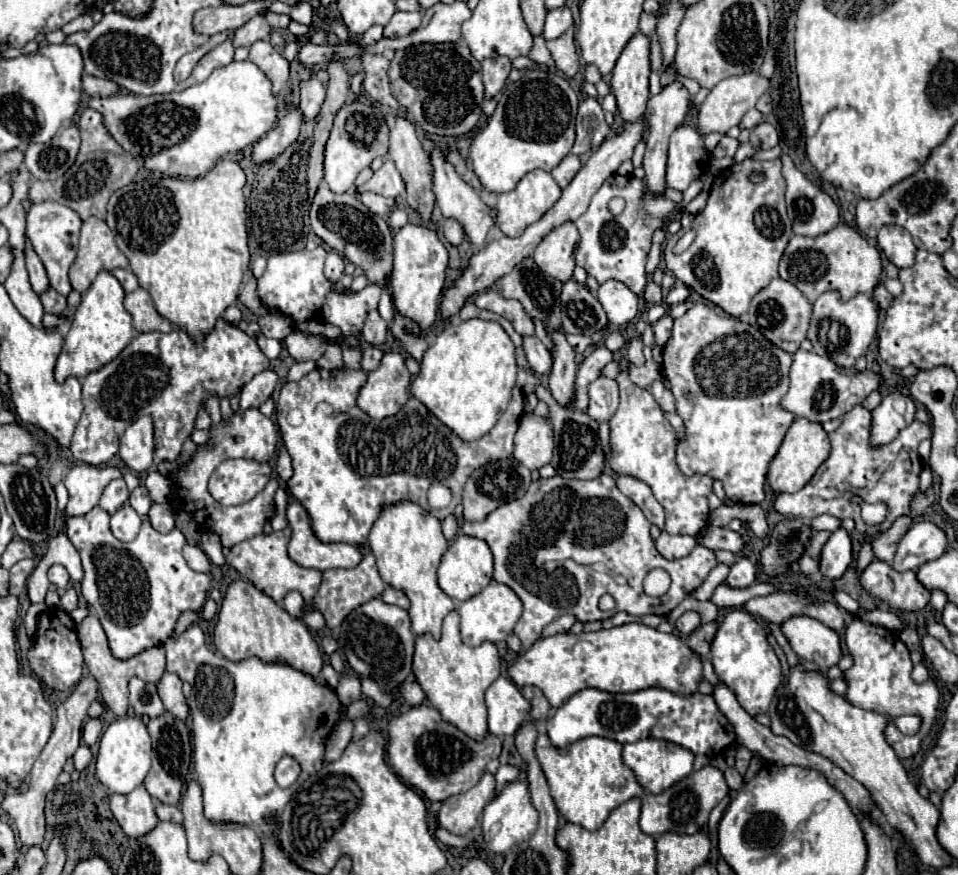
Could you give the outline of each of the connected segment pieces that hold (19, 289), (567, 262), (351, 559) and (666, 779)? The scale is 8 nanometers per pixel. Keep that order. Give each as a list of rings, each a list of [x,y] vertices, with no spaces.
[[[13,251],[15,261],[11,267],[11,275],[5,281],[5,289],[11,295],[13,305],[17,307],[17,311],[35,327],[43,327],[41,325],[41,317],[43,317],[43,305],[37,297],[37,293],[31,289],[29,285],[29,277],[27,277],[27,269],[25,269],[25,259],[19,251]]]
[[[563,223],[561,227],[555,227],[547,237],[543,237],[533,253],[537,267],[563,283],[569,281],[575,267],[573,251],[577,241],[579,233],[573,223]]]
[[[291,501],[287,507],[287,521],[293,529],[289,541],[289,555],[303,567],[327,571],[333,567],[357,567],[363,559],[361,551],[349,543],[323,543],[317,539],[309,513],[299,501]]]
[[[643,739],[637,743],[627,743],[623,745],[623,763],[635,773],[637,783],[651,795],[659,795],[661,791],[667,791],[673,787],[673,783],[679,783],[693,771],[693,753],[669,743],[669,741],[659,741],[659,739]]]

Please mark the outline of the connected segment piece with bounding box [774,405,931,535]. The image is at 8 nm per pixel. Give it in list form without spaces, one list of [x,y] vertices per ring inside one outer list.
[[[857,405],[853,407],[845,417],[839,429],[829,433],[831,439],[831,455],[829,459],[817,469],[812,479],[796,493],[776,494],[774,507],[786,517],[817,517],[817,515],[833,515],[839,519],[851,517],[857,523],[857,529],[867,535],[877,535],[875,525],[867,525],[861,519],[859,505],[853,505],[849,501],[851,495],[863,497],[867,503],[885,503],[887,511],[895,517],[887,517],[881,523],[881,531],[889,529],[891,523],[909,511],[911,497],[919,491],[919,471],[923,469],[923,463],[917,455],[917,445],[923,439],[931,437],[931,427],[913,421],[905,429],[899,431],[899,435],[881,447],[873,447],[871,443],[871,411]]]

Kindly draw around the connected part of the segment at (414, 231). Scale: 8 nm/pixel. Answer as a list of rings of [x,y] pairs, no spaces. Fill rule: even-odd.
[[[407,223],[395,233],[395,247],[393,247],[395,307],[399,313],[417,321],[421,329],[431,327],[433,321],[437,319],[437,307],[439,307],[443,285],[445,285],[447,259],[449,259],[449,253],[433,229]]]

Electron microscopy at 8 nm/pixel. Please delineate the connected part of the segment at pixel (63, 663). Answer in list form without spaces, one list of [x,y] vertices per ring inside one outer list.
[[[61,609],[61,615],[57,611],[43,611],[39,615],[35,639],[31,643],[31,649],[27,651],[27,661],[31,671],[49,687],[55,691],[69,691],[75,687],[83,673],[83,653],[81,643],[77,637],[77,629],[69,613]]]

